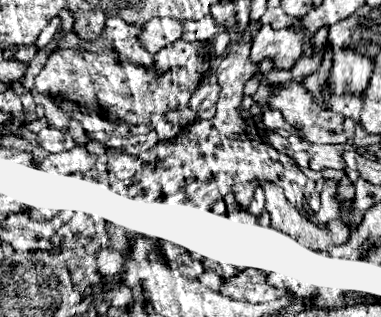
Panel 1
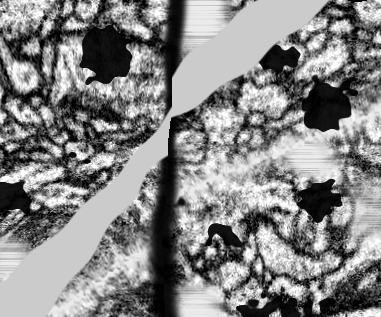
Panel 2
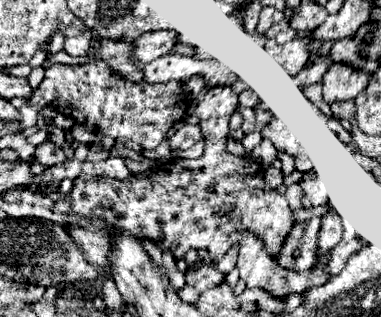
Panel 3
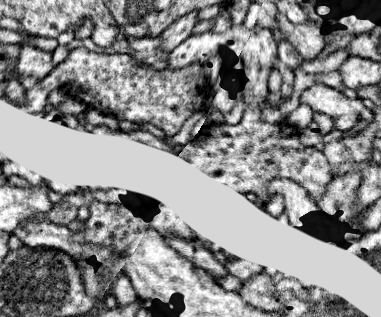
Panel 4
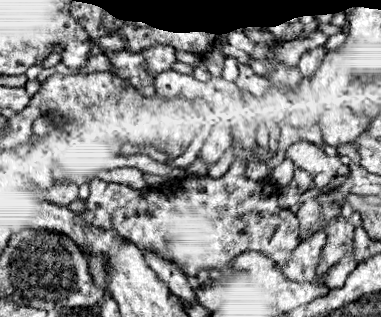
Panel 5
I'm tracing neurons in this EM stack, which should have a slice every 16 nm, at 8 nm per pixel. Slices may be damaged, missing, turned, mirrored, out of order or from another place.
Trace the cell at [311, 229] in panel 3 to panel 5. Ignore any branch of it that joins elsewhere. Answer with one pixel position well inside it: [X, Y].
[301, 265]

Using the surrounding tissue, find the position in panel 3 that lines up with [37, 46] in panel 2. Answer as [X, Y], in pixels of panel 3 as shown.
[28, 70]

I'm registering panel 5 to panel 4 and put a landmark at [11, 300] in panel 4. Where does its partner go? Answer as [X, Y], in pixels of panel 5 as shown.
[19, 287]

